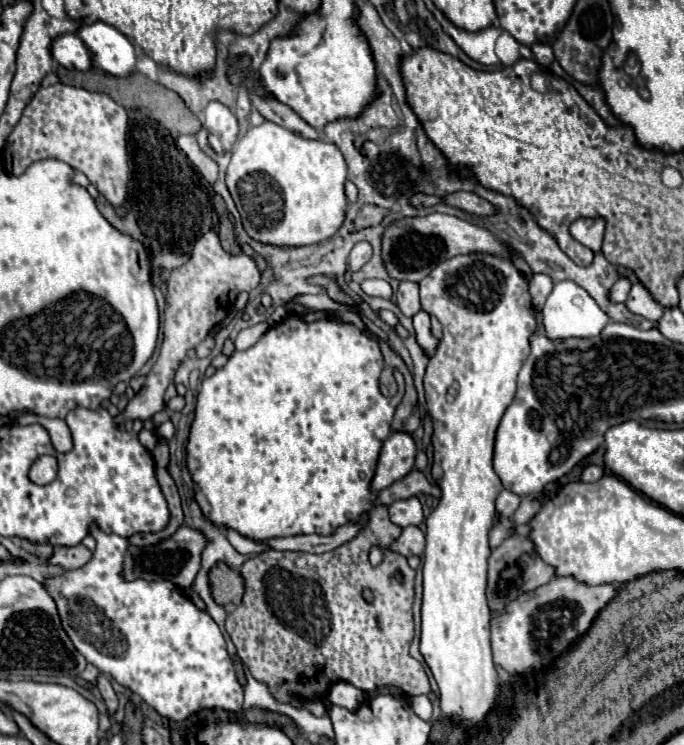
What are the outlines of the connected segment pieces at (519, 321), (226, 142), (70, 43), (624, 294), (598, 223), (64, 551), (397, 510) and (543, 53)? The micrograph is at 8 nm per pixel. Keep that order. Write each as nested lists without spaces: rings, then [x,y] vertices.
[[[488,253],[458,255],[458,257],[452,257],[448,261],[440,263],[440,267],[436,267],[432,273],[428,273],[420,281],[420,301],[422,301],[422,309],[434,313],[438,317],[438,321],[442,323],[440,347],[438,347],[436,355],[430,359],[428,369],[426,369],[426,377],[424,377],[426,401],[428,401],[430,415],[434,419],[434,435],[432,435],[434,467],[432,467],[432,475],[442,489],[442,499],[440,499],[438,507],[432,511],[432,515],[426,519],[428,529],[426,529],[426,549],[424,549],[424,599],[422,599],[420,651],[422,651],[432,675],[434,675],[438,687],[440,687],[442,713],[446,717],[454,719],[454,721],[460,721],[460,723],[466,723],[466,725],[476,725],[488,715],[488,711],[494,707],[494,703],[500,697],[500,679],[496,675],[494,661],[492,661],[492,649],[490,649],[490,611],[488,611],[488,603],[486,603],[486,569],[488,569],[488,557],[490,557],[488,533],[492,529],[492,517],[496,513],[494,501],[496,501],[498,493],[502,491],[502,481],[498,479],[498,475],[492,469],[494,437],[496,437],[496,429],[498,429],[498,423],[500,423],[506,407],[512,403],[512,399],[516,395],[516,377],[518,377],[520,367],[524,365],[524,361],[530,355],[530,337],[538,329],[538,321],[536,321],[536,311],[534,311],[534,305],[532,305],[532,297],[528,293],[528,281],[522,275],[518,275],[518,269],[512,265],[512,261],[508,257],[498,257],[498,255],[488,255]]]
[[[210,101],[204,109],[204,129],[208,129],[210,145],[214,151],[224,153],[230,151],[236,135],[238,135],[238,119],[236,115],[222,105],[220,101]]]
[[[74,33],[60,35],[58,39],[54,39],[52,55],[66,69],[88,71],[94,67],[92,55],[88,55],[88,47],[84,47],[84,41]]]
[[[620,277],[620,279],[614,283],[612,291],[610,291],[610,299],[612,299],[612,301],[616,301],[616,303],[626,301],[626,299],[628,299],[628,293],[630,293],[630,287],[632,287],[630,279]]]
[[[580,217],[570,225],[570,235],[592,251],[600,251],[604,237],[604,219],[600,217]]]
[[[82,543],[76,547],[56,547],[52,555],[52,563],[62,565],[64,569],[78,569],[90,561],[92,553]]]
[[[418,497],[412,499],[400,499],[390,505],[390,521],[398,527],[408,527],[408,525],[420,525],[424,521],[424,511],[422,503]]]
[[[534,43],[530,49],[532,49],[532,53],[534,53],[534,59],[536,59],[542,67],[548,67],[548,65],[554,61],[554,53],[552,53],[552,47],[550,47],[550,45]]]

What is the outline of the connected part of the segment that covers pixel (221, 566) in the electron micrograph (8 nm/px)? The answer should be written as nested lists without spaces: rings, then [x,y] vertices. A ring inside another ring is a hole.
[[[218,561],[210,571],[210,581],[214,585],[212,595],[220,605],[242,601],[244,577],[240,575],[240,571],[228,567],[224,561]]]

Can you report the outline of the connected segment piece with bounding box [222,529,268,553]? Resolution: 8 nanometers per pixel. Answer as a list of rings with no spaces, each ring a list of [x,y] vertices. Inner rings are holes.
[[[222,529],[222,531],[238,553],[262,553],[268,549],[268,547],[264,547],[264,543],[256,543],[254,539],[248,539],[248,537],[240,535],[238,531],[232,531],[232,529]]]

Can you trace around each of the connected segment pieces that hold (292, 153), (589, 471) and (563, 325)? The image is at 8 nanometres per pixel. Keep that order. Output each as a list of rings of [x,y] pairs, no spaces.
[[[272,121],[250,127],[232,149],[226,185],[250,237],[272,245],[312,245],[332,237],[346,215],[346,161],[334,143],[306,139]]]
[[[588,465],[588,467],[584,467],[584,471],[582,471],[582,481],[594,483],[594,481],[598,481],[602,475],[604,475],[604,469],[602,469],[602,467],[598,467],[598,465]]]
[[[558,281],[542,307],[542,325],[544,325],[544,335],[548,335],[548,339],[596,337],[600,335],[600,331],[606,327],[608,321],[610,321],[608,315],[596,305],[596,301],[588,295],[588,291],[584,291],[580,285],[572,281]]]

